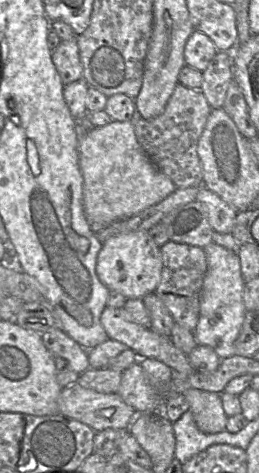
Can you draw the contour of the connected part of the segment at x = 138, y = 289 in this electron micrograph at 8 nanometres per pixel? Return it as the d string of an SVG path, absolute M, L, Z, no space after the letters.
M146 230L119 234L107 238L97 256L96 274L110 290L124 295L127 299L143 299L156 290L162 271L160 247Z

